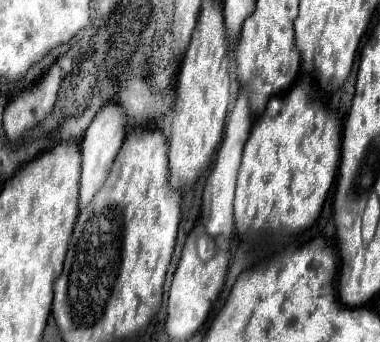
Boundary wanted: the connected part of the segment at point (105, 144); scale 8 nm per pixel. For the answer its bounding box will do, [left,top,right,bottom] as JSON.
[79,102,127,210]

